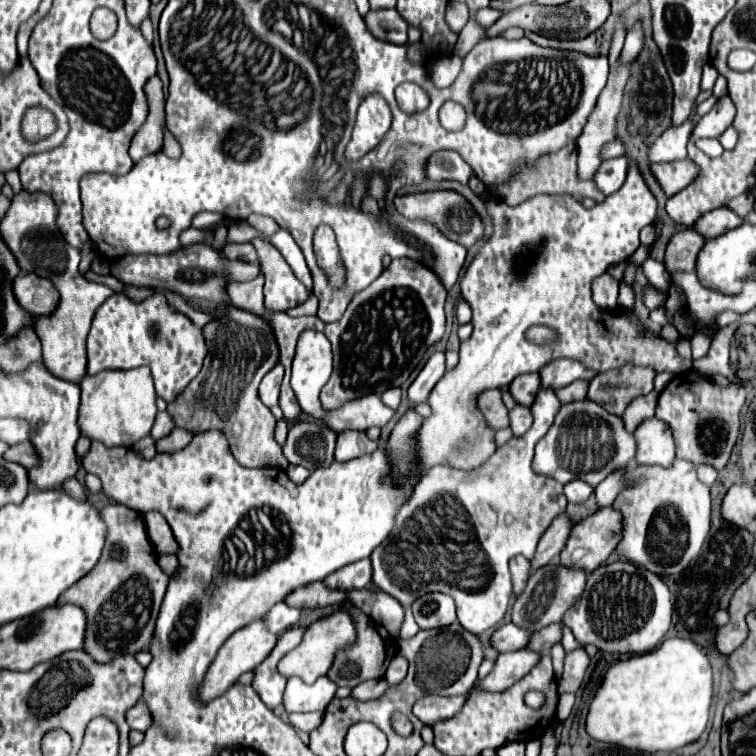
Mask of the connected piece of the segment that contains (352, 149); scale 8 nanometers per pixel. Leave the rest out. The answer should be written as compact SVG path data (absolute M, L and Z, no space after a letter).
M370 94L362 100L356 124L352 130L352 140L346 146L346 160L360 160L364 154L374 150L384 134L390 130L392 112L388 102L380 94Z

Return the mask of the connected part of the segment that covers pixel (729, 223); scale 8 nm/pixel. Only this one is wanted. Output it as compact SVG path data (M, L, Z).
M716 208L708 214L704 214L694 226L700 228L700 232L704 232L704 236L708 238L716 238L720 234L726 234L732 228L738 228L742 224L742 218L730 210L730 208Z

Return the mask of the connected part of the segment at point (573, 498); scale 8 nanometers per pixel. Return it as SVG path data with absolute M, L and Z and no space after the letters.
M572 480L568 482L568 486L564 486L564 494L568 498L568 502L584 502L588 500L588 496L594 492L594 488L590 484L584 484L584 480Z

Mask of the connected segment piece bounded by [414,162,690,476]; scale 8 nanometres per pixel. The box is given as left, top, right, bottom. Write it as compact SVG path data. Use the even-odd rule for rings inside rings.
M636 162L630 164L624 186L618 192L606 196L602 204L596 204L590 210L586 210L574 196L534 196L532 200L526 200L518 206L508 206L500 200L488 200L486 208L492 218L494 232L490 240L478 250L476 258L472 260L460 282L462 298L470 304L474 314L474 332L466 342L460 344L460 362L456 364L456 368L442 376L442 380L432 390L432 396L428 398L432 414L420 426L414 448L420 476L436 464L444 464L456 470L472 470L484 464L484 460L488 460L488 456L496 452L496 432L490 428L490 424L484 418L484 412L478 408L480 392L508 386L516 376L540 372L546 364L558 358L589 363L589 368L596 368L598 372L618 368L626 362L648 364L656 368L656 372L672 374L690 368L690 362L678 356L674 344L650 332L636 332L636 324L640 324L640 320L634 316L634 312L622 312L618 316L602 312L592 302L592 280L596 276L602 276L613 264L628 260L640 246L640 230L652 224L656 218L658 202L650 192L646 180L642 178ZM536 324L552 328L556 332L556 340L552 340L550 344L528 342L526 330Z

